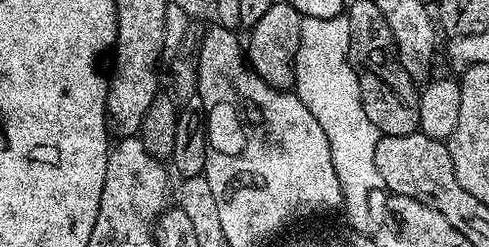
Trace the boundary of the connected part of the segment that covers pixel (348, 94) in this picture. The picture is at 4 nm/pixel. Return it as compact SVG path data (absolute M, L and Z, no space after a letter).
M347 16L330 19L303 18L304 26L300 32L300 46L296 52L296 84L294 92L301 103L318 119L322 131L326 131L326 143L330 143L330 151L334 159L334 171L338 171L338 183L342 187L344 203L343 212L348 212L349 226L360 231L371 230L376 217L372 214L372 200L376 197L376 189L381 188L378 167L374 167L374 151L378 151L381 134L374 123L370 123L370 115L366 115L366 107L362 107L362 91L358 83L358 75L348 61L350 51L350 23Z

